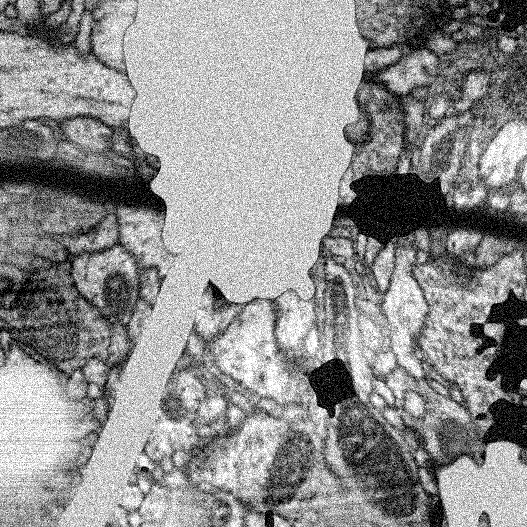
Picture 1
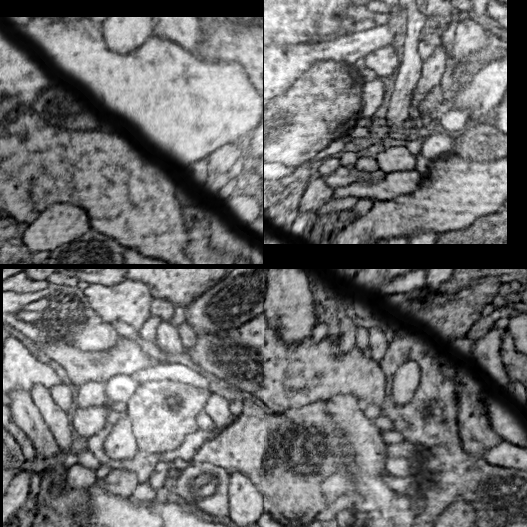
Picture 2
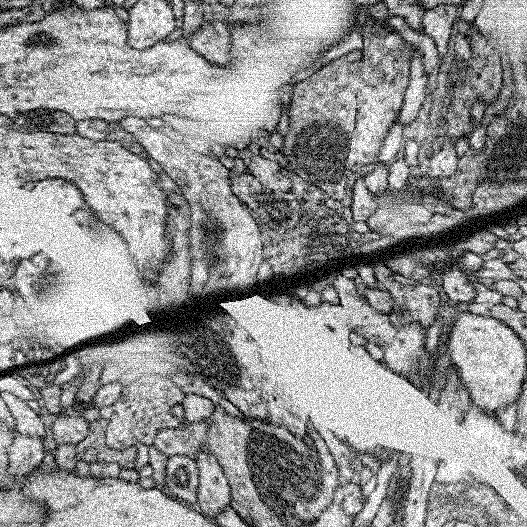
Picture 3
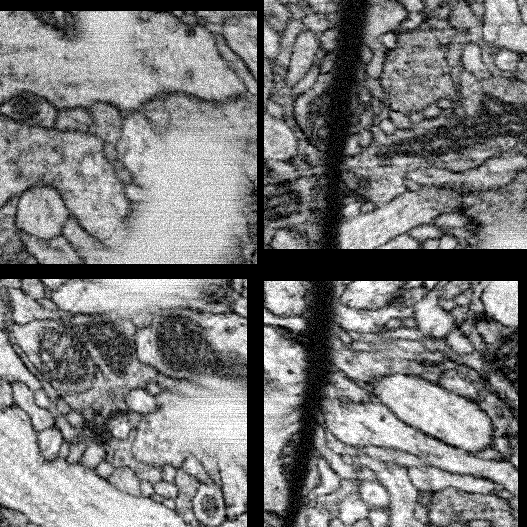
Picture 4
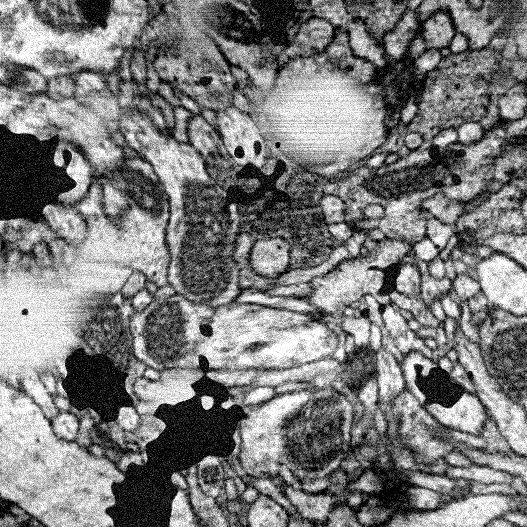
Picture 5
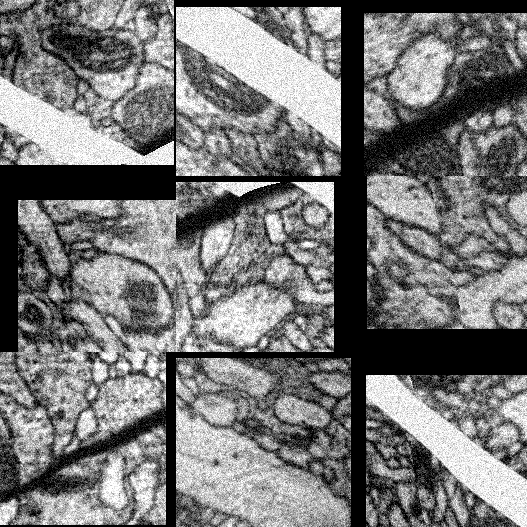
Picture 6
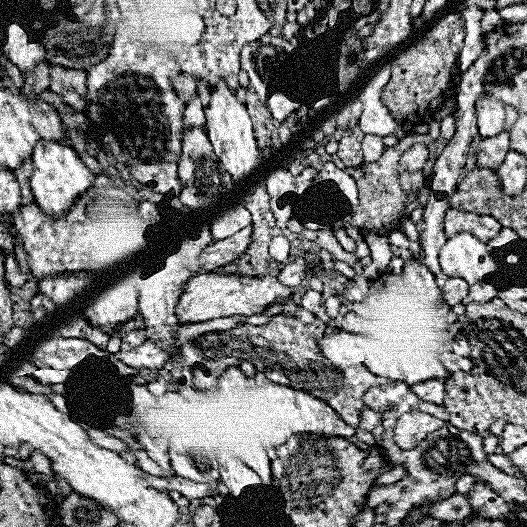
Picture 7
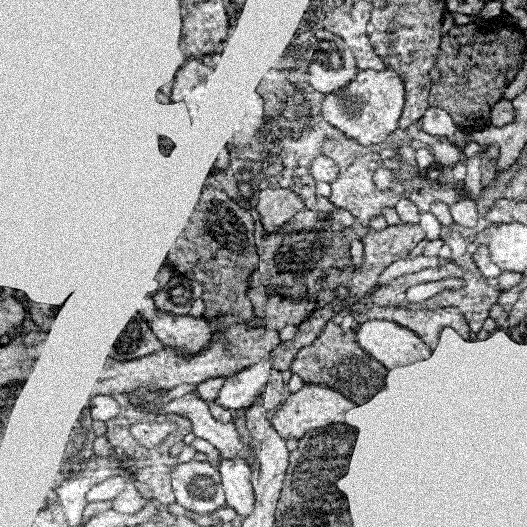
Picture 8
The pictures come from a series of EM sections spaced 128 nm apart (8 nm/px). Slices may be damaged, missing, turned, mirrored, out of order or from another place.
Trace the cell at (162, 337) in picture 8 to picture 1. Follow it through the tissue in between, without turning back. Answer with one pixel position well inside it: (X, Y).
(246, 346)

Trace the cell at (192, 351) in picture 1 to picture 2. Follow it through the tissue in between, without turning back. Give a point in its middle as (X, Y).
(188, 337)

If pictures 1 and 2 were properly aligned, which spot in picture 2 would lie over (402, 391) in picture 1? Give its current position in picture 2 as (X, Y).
(394, 384)

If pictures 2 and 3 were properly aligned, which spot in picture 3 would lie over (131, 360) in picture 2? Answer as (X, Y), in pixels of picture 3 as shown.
(103, 375)

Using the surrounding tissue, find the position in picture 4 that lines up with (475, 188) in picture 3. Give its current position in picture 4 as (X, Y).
(444, 151)

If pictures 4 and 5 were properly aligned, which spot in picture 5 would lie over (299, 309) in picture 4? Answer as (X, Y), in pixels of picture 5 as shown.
(296, 287)

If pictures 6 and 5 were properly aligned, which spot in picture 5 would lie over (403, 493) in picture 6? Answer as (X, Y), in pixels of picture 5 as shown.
(400, 298)

